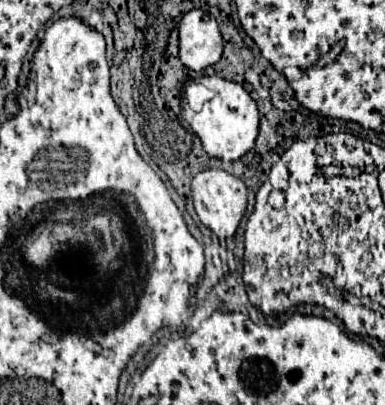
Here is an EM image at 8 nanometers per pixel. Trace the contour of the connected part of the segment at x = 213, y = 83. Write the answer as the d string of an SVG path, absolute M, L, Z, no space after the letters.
M201 77L201 83L211 89L215 95L211 101L207 101L199 111L193 111L189 103L183 99L183 117L191 125L191 129L197 133L197 137L203 143L203 149L209 157L221 159L221 161L237 161L243 157L249 149L253 149L257 131L259 131L259 111L255 101L249 97L249 93L235 81L227 81L223 77Z

